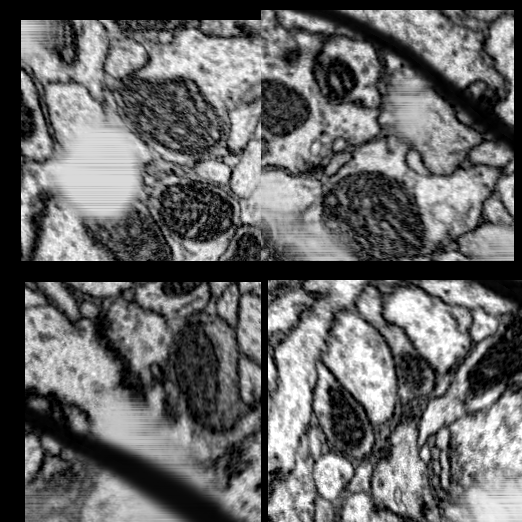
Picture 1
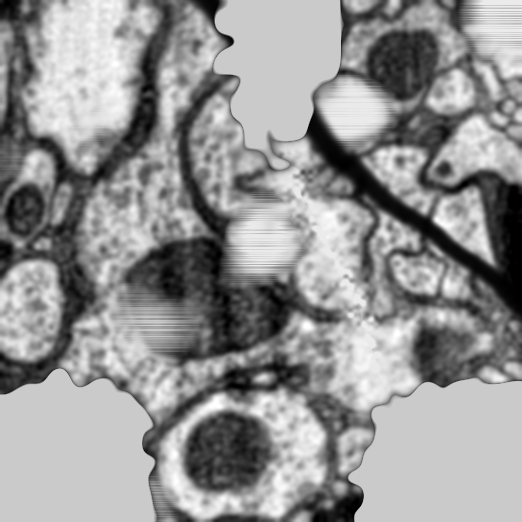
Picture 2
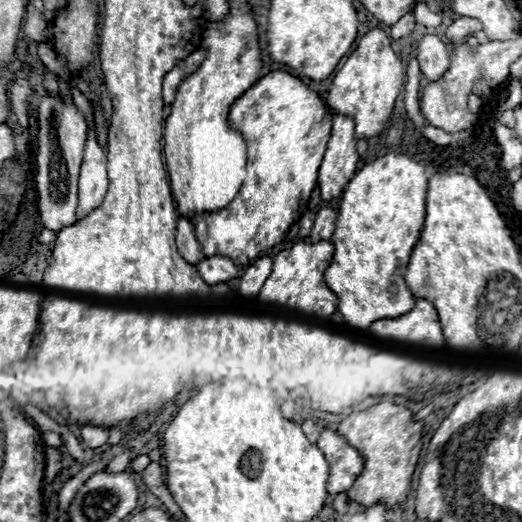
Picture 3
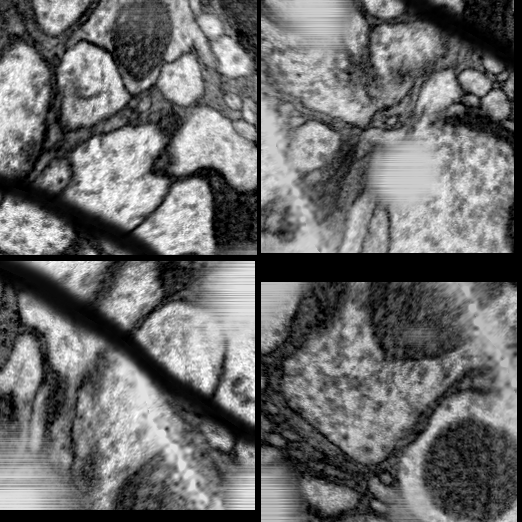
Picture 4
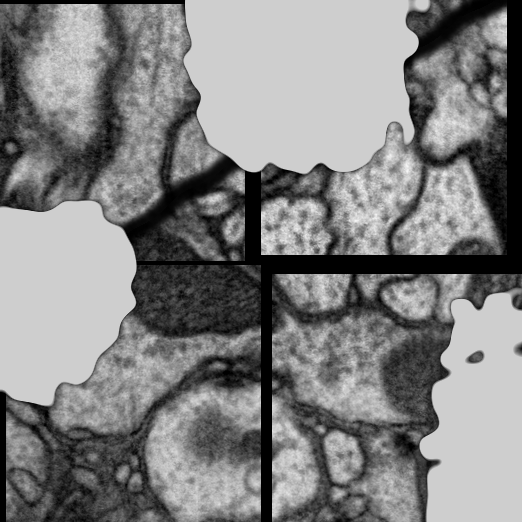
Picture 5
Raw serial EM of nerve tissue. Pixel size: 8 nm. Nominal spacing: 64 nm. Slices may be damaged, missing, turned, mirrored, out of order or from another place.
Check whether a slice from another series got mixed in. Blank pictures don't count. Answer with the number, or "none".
1

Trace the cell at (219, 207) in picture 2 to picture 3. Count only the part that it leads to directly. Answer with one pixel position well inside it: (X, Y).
(201, 160)

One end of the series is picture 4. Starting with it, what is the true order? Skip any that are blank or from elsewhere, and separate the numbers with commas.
4, 2, 5, 3

